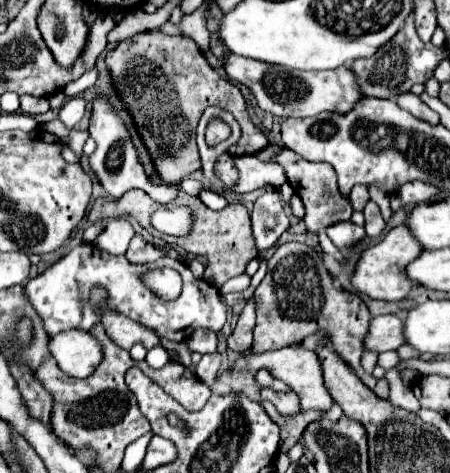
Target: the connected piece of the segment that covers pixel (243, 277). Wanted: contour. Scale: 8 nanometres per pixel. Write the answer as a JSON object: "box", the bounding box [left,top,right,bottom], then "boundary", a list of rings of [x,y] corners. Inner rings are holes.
{"box":[220,273,251,294],"boundary":[[[243,273],[232,280],[228,280],[222,288],[220,288],[220,294],[230,294],[230,292],[242,292],[250,286],[251,277],[248,274]]]}

